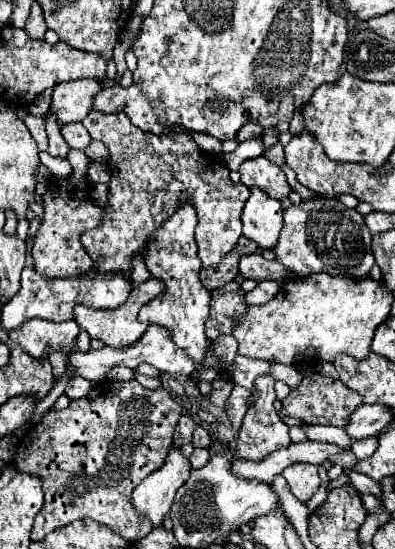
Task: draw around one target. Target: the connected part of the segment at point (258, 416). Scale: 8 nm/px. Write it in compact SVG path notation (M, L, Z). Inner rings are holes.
M261 375L259 379L255 379L251 399L247 401L247 413L243 417L243 425L241 425L241 431L239 431L239 437L237 437L237 449L233 453L235 459L261 461L269 453L273 453L273 451L291 443L289 427L279 419L279 413L273 407L273 401L275 401L273 385L275 385L275 379L271 375Z

